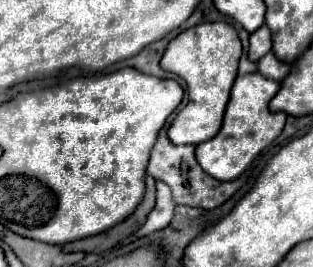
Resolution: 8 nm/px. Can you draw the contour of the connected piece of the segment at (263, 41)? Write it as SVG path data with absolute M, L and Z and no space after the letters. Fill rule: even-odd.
M268 26L258 28L254 34L250 34L250 48L248 48L248 58L252 62L258 62L264 54L268 54L272 48L272 40L270 40L270 30Z

